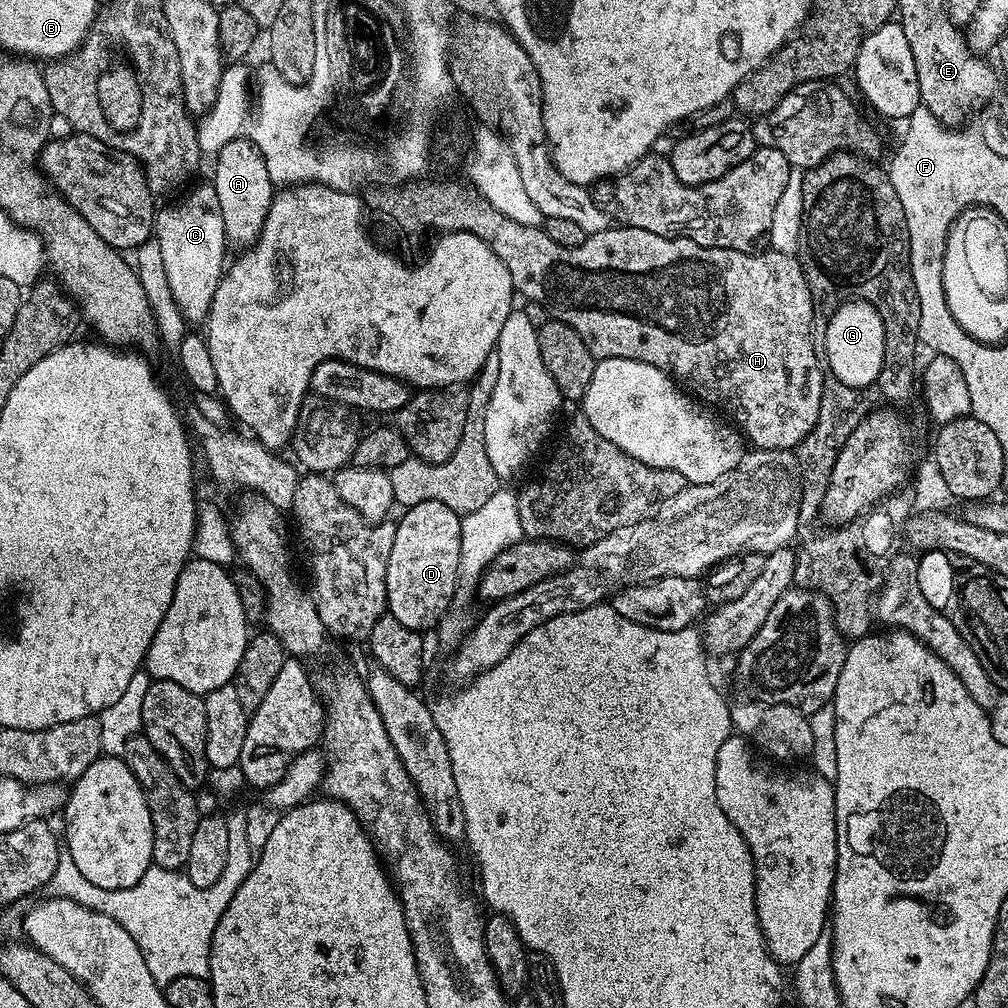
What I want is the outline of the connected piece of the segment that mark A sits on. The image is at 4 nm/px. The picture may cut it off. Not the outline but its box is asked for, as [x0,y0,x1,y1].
[210,137,276,248]

